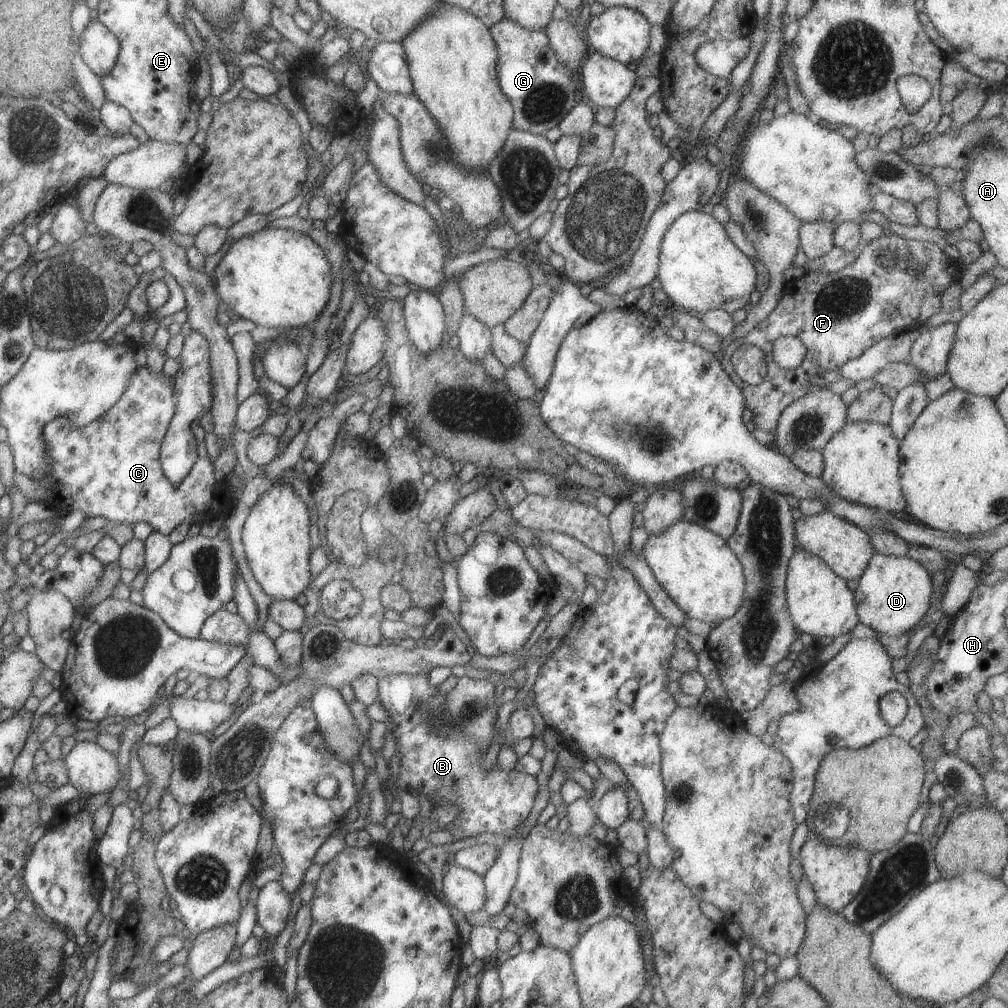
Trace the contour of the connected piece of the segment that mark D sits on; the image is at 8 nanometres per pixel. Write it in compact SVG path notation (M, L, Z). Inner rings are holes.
M873 553L867 568L857 579L854 601L858 622L879 634L899 636L917 625L925 612L932 609L930 574L913 559Z

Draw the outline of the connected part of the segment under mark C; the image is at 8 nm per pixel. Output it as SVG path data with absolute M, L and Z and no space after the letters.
M140 362L119 400L97 420L80 429L73 429L70 420L62 416L48 420L43 425L42 435L48 446L52 465L45 476L50 483L48 498L43 503L49 503L63 514L79 509L86 514L86 518L103 516L108 523L125 522L133 525L135 522L145 522L152 530L157 530L164 536L168 536L183 520L200 518L205 512L223 512L225 496L213 477L212 462L207 457L203 442L205 433L197 421L189 424L197 452L191 470L176 485L171 484L163 474L159 462L160 446L174 413L173 385L172 377L162 372L150 373Z

